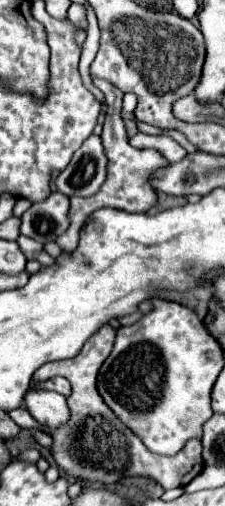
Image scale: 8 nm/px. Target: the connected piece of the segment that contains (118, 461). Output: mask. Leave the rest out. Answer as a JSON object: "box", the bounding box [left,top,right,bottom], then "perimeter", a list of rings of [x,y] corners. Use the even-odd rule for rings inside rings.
{"box":[34,324,203,490],"perimeter":[[[105,324],[97,334],[93,334],[81,352],[69,360],[59,360],[59,362],[49,362],[41,366],[34,374],[35,384],[50,379],[55,376],[65,376],[71,386],[73,394],[69,396],[67,404],[71,410],[71,418],[65,426],[51,430],[53,444],[47,448],[53,462],[71,478],[79,482],[95,482],[95,484],[115,484],[121,478],[127,476],[147,476],[151,480],[157,480],[163,490],[171,488],[183,488],[189,484],[201,470],[203,470],[203,460],[201,460],[201,440],[191,438],[183,450],[179,450],[177,456],[161,456],[149,452],[143,442],[105,406],[105,400],[101,398],[97,390],[97,374],[99,366],[105,362],[105,358],[111,354],[115,342],[115,328]]]}

